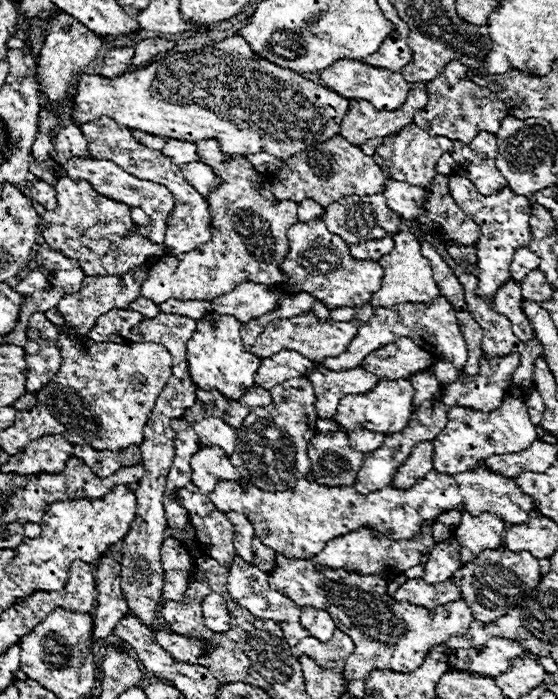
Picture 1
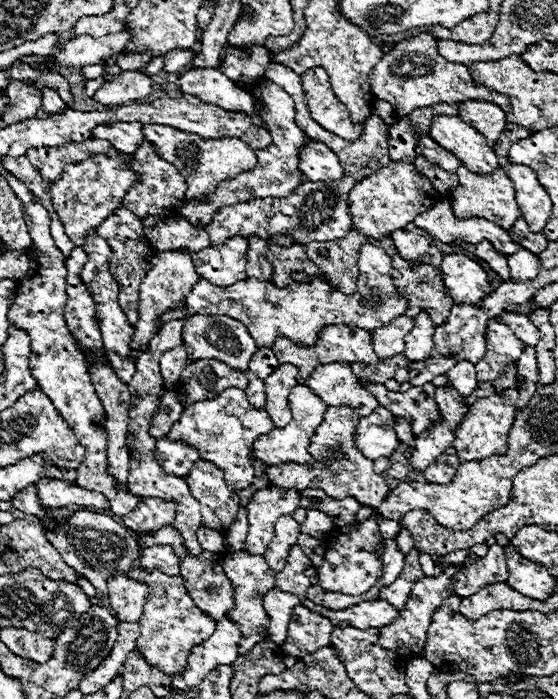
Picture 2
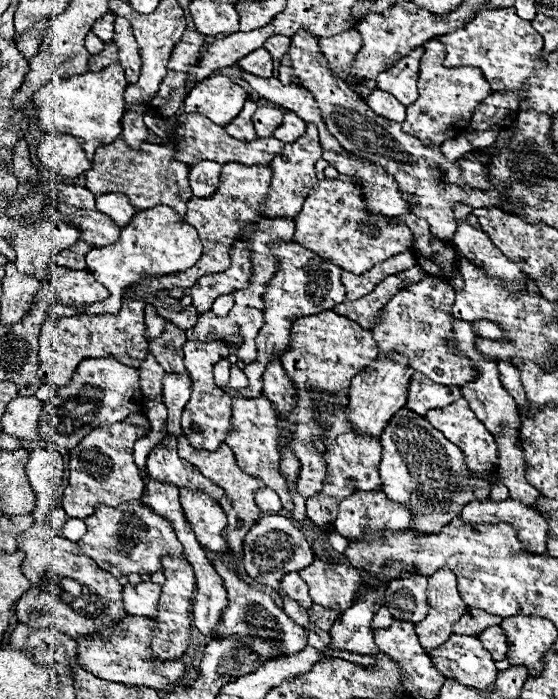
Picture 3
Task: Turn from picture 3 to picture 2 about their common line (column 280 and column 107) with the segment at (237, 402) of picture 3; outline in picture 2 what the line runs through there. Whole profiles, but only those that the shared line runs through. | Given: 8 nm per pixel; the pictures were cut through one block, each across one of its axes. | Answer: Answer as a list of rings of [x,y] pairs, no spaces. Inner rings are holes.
[[[10,172],[4,174],[20,202],[24,204],[26,224],[32,238],[32,246],[26,250],[30,258],[30,270],[22,280],[18,288],[18,296],[14,304],[8,310],[8,320],[26,330],[32,342],[32,356],[30,356],[30,370],[36,378],[40,390],[52,400],[54,408],[64,416],[64,420],[70,424],[70,428],[76,432],[76,438],[80,438],[80,444],[84,444],[84,462],[82,462],[82,478],[76,478],[76,484],[90,492],[100,492],[110,502],[110,510],[118,516],[124,516],[132,512],[140,498],[132,496],[128,490],[114,490],[114,480],[106,472],[106,432],[104,432],[104,406],[100,404],[100,398],[96,396],[96,390],[90,382],[90,372],[84,362],[84,354],[80,352],[76,340],[68,332],[68,324],[64,320],[64,306],[66,306],[66,264],[62,252],[56,248],[52,236],[50,236],[50,216],[46,208],[38,202],[38,198],[24,186],[16,176]]]

